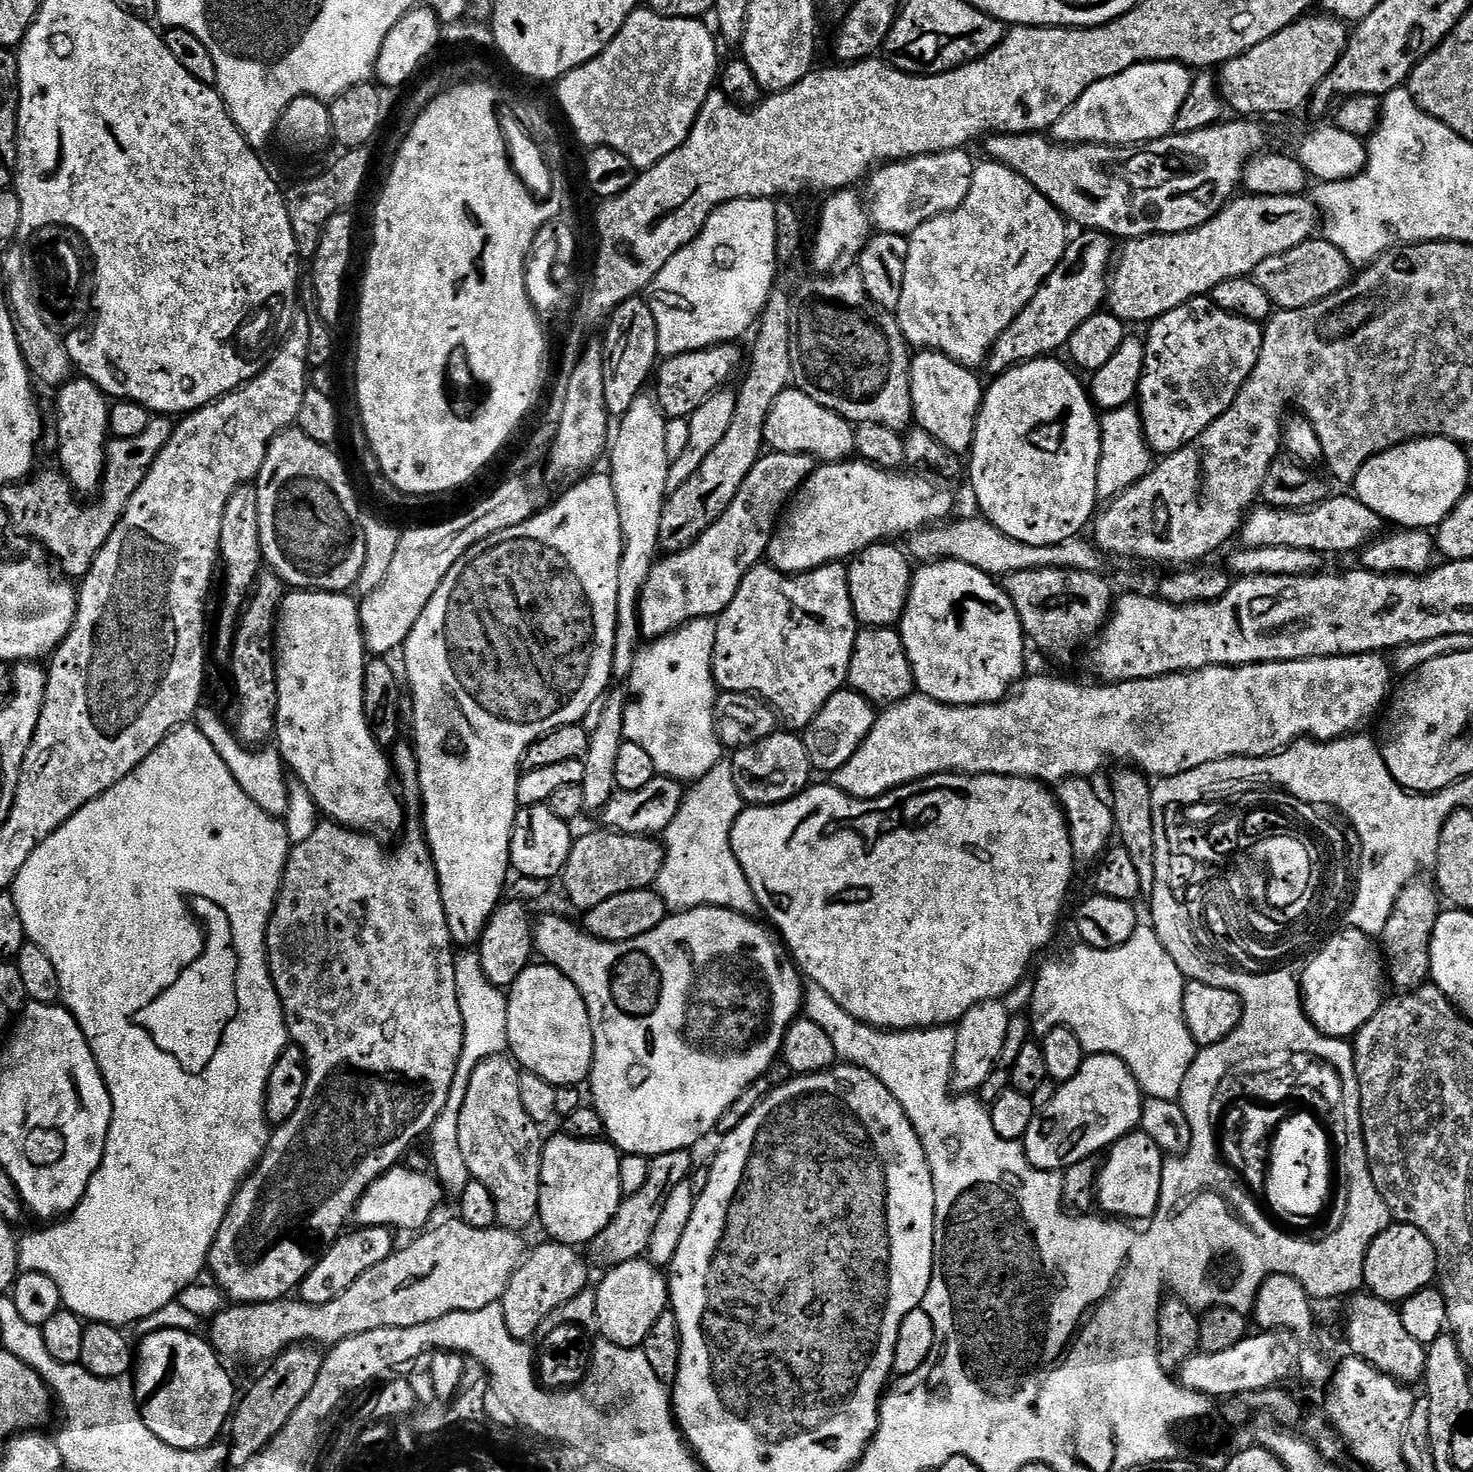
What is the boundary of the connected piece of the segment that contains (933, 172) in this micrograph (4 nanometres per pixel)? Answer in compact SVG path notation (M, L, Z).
M967 151L939 152L934 156L915 156L911 160L890 162L871 173L867 181L872 191L870 212L875 225L896 238L907 237L907 232L919 233L924 225L938 216L946 216L950 212L959 212L969 203L968 195L972 192L972 183L976 180L976 164L968 157Z

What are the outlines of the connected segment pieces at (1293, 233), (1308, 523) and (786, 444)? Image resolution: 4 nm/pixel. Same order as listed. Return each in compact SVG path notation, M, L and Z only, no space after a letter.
M1255 194L1245 197L1229 203L1209 224L1192 232L1133 239L1120 262L1111 315L1125 322L1160 320L1207 292L1215 293L1219 284L1251 277L1267 260L1294 250L1313 235L1312 220L1308 217L1312 204L1308 198Z
M1355 495L1335 496L1315 508L1303 510L1289 510L1279 506L1260 510L1258 508L1242 530L1242 540L1245 540L1243 543L1249 548L1284 546L1321 554L1356 551L1359 553L1367 549L1381 535L1379 534L1382 527L1380 515L1370 510L1370 506L1366 506Z
M789 390L777 401L776 404L776 432L780 435L780 444L785 453L799 454L802 456L810 456L819 458L824 462L844 462L849 459L851 452L857 451L856 431L851 423L841 417L837 412L831 412L829 408L825 408L815 395L807 396L804 392L795 392Z

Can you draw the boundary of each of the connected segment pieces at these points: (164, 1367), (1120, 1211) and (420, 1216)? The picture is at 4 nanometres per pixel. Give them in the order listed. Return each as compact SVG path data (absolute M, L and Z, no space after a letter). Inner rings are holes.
M181 1328L152 1332L139 1342L140 1348L138 1344L138 1355L134 1360L134 1395L143 1427L154 1430L166 1446L194 1451L215 1445L238 1403L238 1391L232 1385L231 1374L224 1369L225 1361L205 1337L203 1340L200 1334L184 1332Z
M1136 1130L1117 1141L1110 1155L1112 1157L1109 1158L1108 1165L1098 1174L1100 1204L1108 1211L1105 1213L1128 1222L1151 1221L1157 1215L1155 1212L1160 1204L1160 1191L1164 1188L1165 1151L1143 1130Z
M408 1166L389 1169L364 1192L364 1196L356 1206L355 1223L362 1228L427 1229L429 1227L428 1219L435 1214L436 1207L440 1204L442 1185L439 1179L433 1178L431 1175L429 1175L430 1177L423 1176L422 1173L423 1171L413 1170Z

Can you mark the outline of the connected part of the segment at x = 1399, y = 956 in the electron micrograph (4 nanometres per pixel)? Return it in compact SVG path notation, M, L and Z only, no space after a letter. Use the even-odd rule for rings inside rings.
M1420 879L1409 882L1403 889L1397 901L1396 915L1392 920L1396 932L1394 935L1392 932L1387 933L1384 938L1388 948L1392 984L1404 994L1421 989L1425 980L1427 982L1431 977L1432 937L1435 936L1436 922L1442 908L1437 887L1431 881L1428 883Z

